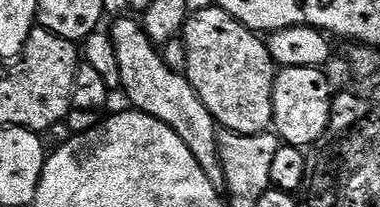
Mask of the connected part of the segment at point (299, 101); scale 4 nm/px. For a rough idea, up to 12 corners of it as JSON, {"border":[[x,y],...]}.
{"border":[[319,68],[274,77],[273,131],[309,149],[330,126],[330,80]]}

